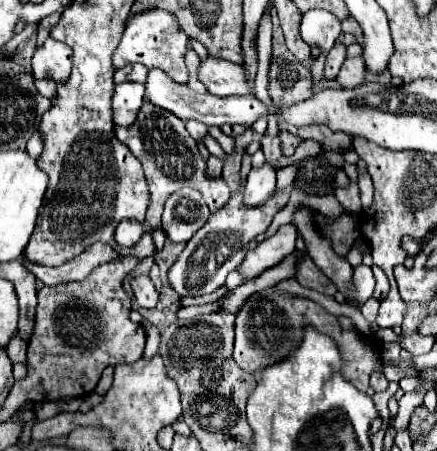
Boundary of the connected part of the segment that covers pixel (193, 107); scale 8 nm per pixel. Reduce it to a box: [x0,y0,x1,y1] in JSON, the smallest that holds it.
[146,70,268,128]

